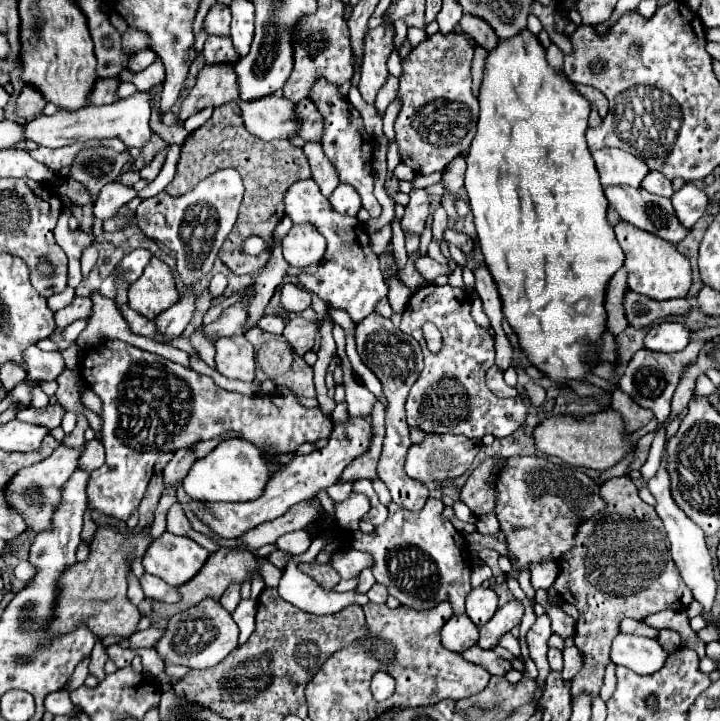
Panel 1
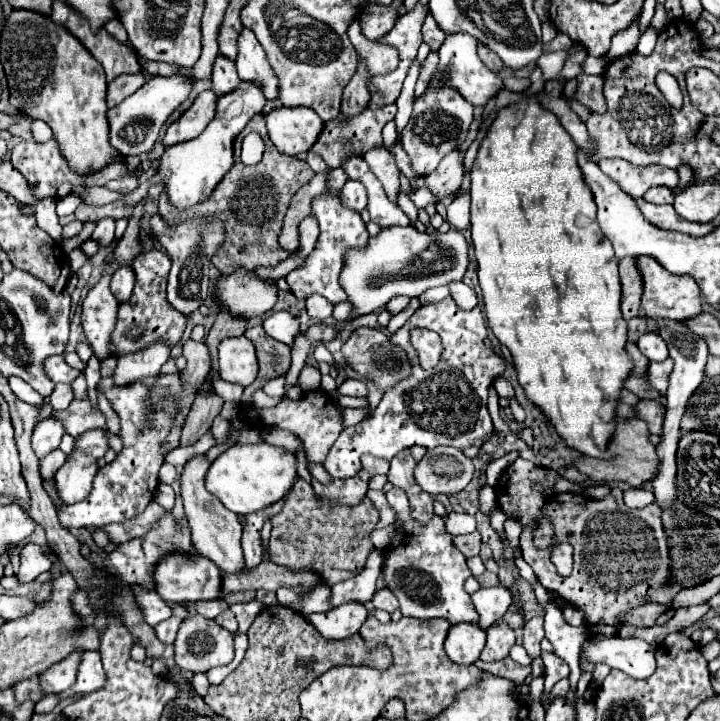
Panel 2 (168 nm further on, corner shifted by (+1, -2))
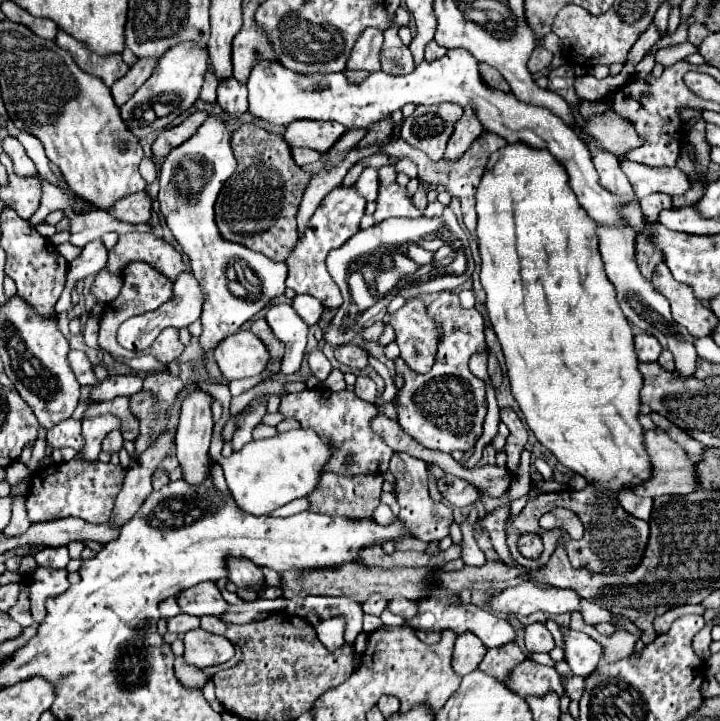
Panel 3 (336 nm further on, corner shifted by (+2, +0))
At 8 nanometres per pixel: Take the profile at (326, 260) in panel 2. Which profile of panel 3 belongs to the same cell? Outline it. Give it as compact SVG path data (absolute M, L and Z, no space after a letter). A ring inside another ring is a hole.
M335 188L331 190L319 208L315 210L309 226L305 230L305 238L297 242L293 254L287 258L289 276L287 286L293 288L297 294L311 294L323 302L325 308L339 308L341 306L341 292L325 268L325 256L331 248L343 246L355 232L359 232L359 222L365 214L365 198L361 198L355 188Z

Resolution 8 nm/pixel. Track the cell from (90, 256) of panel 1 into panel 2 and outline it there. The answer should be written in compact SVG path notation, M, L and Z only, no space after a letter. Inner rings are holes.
M76 248L76 250L72 250L72 252L68 255L68 260L71 272L73 271L76 273L84 265L88 258L82 254L82 250L80 250L80 248Z

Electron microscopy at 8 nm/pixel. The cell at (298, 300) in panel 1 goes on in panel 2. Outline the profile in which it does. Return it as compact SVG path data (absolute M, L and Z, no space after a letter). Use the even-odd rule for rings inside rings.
M318 294L306 298L306 312L308 312L310 318L330 318L332 316L332 308L334 306L326 298L322 298Z

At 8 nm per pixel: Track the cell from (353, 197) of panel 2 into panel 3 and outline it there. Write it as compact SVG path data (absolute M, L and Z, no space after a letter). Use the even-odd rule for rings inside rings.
M365 168L355 182L355 190L359 196L363 196L368 202L375 202L377 199L377 170L375 168Z

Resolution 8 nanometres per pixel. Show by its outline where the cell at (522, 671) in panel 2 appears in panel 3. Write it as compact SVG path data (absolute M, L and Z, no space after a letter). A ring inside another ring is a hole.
M533 660L519 662L509 676L505 678L507 686L517 692L521 698L525 696L543 696L549 690L555 690L559 696L563 694L561 678L553 666L543 666Z

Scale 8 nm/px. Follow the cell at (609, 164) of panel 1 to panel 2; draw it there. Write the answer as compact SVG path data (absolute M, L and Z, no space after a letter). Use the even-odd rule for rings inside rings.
M600 160L600 170L610 176L626 194L632 198L642 198L646 190L652 186L666 186L676 188L678 186L678 172L672 168L662 166L634 166L626 160Z

